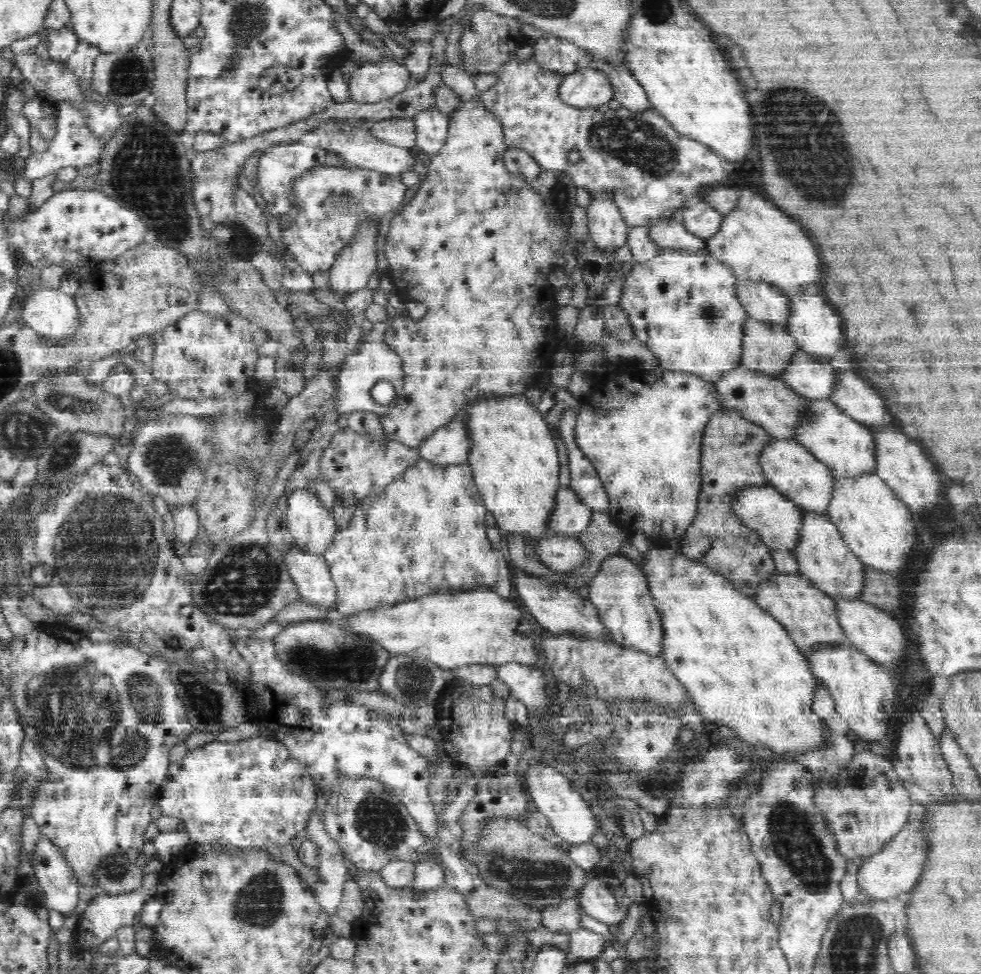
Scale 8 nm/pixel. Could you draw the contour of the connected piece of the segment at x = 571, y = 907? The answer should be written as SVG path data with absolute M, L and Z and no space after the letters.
M575 897L542 912L543 926L554 933L570 934L582 928L581 920L588 916L579 900Z

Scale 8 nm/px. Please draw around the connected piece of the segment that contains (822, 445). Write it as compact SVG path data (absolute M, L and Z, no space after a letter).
M814 401L810 418L797 433L796 440L824 462L838 479L853 479L875 474L878 467L878 446L875 433L866 425L845 416L831 401Z

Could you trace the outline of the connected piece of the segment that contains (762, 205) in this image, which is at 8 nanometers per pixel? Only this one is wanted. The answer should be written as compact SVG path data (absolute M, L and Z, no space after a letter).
M750 189L740 190L740 194L738 206L724 216L721 229L705 242L709 253L729 264L740 279L768 283L789 297L818 293L814 292L814 284L818 284L820 278L814 276L820 274L822 262L816 246L800 224L784 216L784 212L772 206L764 196Z

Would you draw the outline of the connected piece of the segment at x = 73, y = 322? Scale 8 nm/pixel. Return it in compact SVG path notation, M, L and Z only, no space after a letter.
M42 287L23 300L20 320L34 330L34 333L45 340L48 345L65 347L75 341L77 330L81 327L82 317L76 300L71 295L65 294L60 289Z

